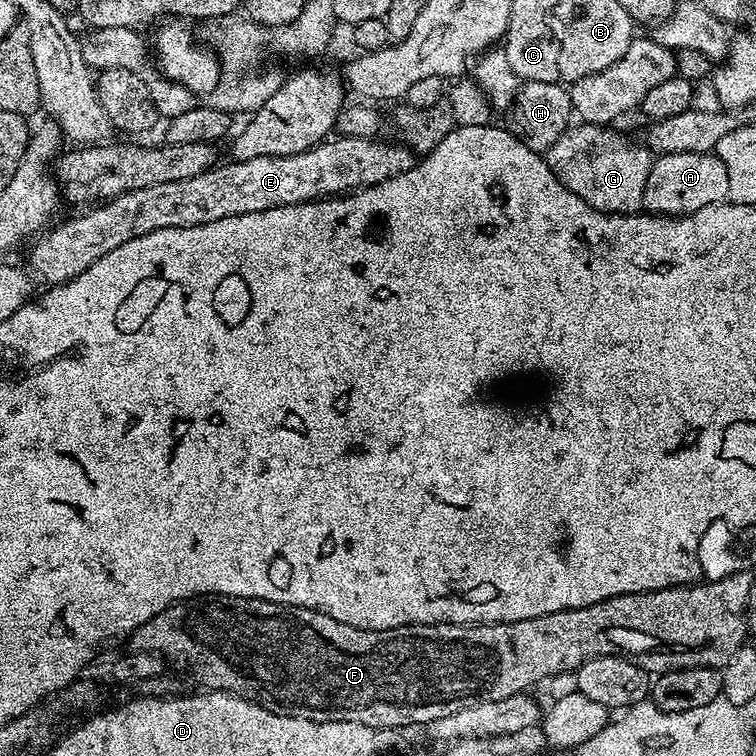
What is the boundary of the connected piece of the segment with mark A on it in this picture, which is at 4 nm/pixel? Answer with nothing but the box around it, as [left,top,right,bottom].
[642,152,730,216]

